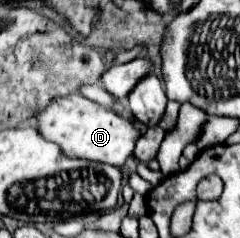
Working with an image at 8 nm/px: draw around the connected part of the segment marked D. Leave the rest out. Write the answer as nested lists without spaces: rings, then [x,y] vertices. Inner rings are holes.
[[[78,93],[70,97],[60,97],[50,103],[42,113],[38,113],[36,129],[46,137],[48,141],[54,141],[60,145],[62,153],[68,153],[68,157],[82,157],[88,161],[108,163],[122,167],[126,159],[132,155],[134,145],[142,131],[134,125],[134,121],[120,117],[112,109],[106,109]]]

